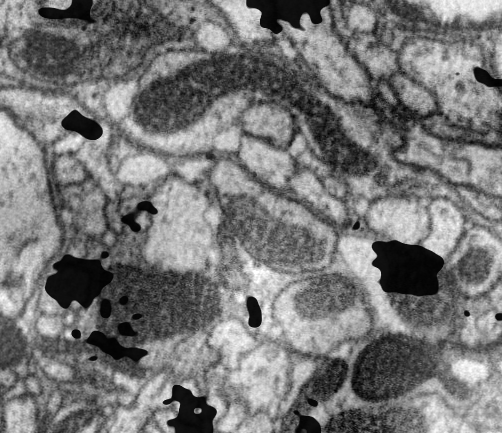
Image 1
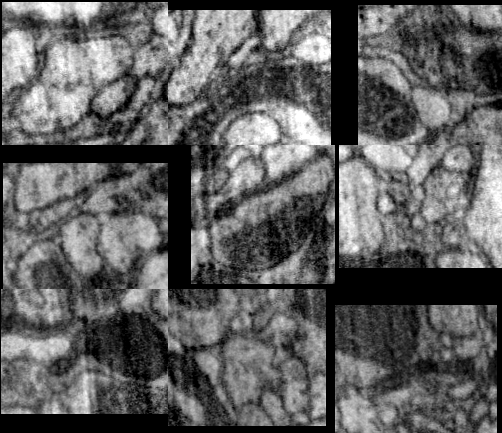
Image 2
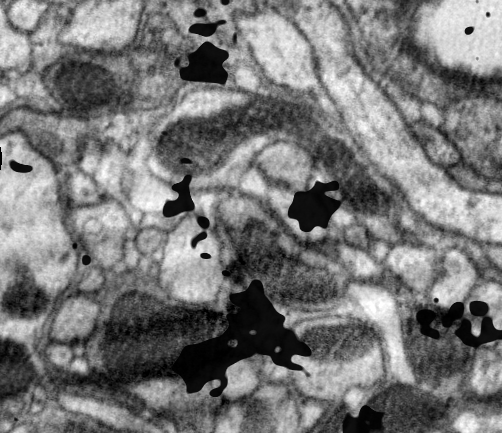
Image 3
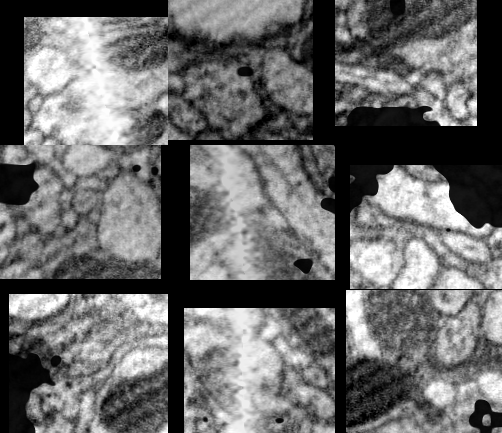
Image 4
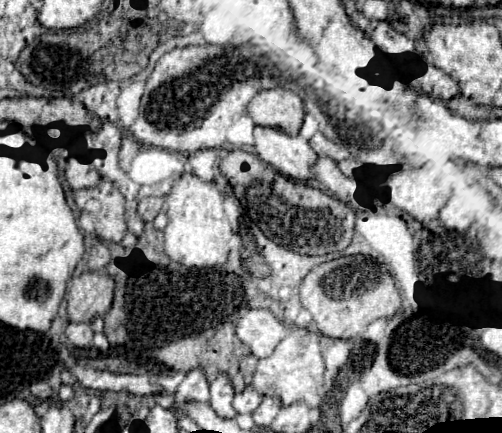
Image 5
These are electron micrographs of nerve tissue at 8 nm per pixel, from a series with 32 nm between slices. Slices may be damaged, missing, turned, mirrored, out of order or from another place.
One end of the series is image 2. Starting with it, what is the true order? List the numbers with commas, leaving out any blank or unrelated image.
2, 1, 5, 4, 3

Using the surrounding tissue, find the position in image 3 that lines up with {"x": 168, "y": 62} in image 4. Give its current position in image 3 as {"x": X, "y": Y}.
{"x": 427, "y": 93}

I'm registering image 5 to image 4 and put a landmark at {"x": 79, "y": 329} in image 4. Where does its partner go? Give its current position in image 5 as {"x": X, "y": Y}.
{"x": 116, "y": 34}

